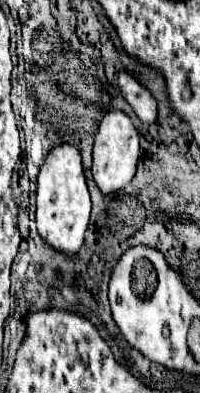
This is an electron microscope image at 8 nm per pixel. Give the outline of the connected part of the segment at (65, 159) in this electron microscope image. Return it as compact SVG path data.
M55 144L45 156L45 162L41 164L41 170L37 176L39 234L53 248L73 256L83 246L85 230L89 224L89 214L91 214L91 200L89 200L89 190L87 190L85 176L83 176L81 152L79 148L71 144Z

